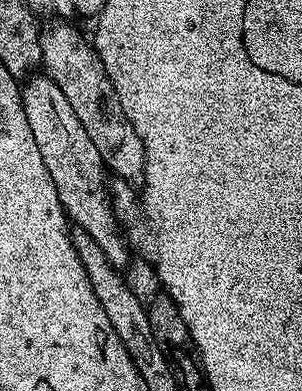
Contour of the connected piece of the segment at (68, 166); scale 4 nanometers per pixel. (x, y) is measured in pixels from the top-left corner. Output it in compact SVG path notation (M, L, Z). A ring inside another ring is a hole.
M45 73L31 74L21 84L20 94L24 117L28 117L28 129L32 129L36 145L40 145L40 157L44 157L44 165L48 165L48 174L52 177L52 185L56 185L60 205L66 210L73 226L86 231L88 237L92 237L92 241L100 245L113 267L125 268L128 243L123 232L122 235L118 232L118 219L114 216L114 207L110 204L109 197L106 196L106 164L100 153L96 153L92 137L84 133L84 125L80 125L76 113L72 113L68 97L60 93L60 85L56 85L56 81L52 81Z

